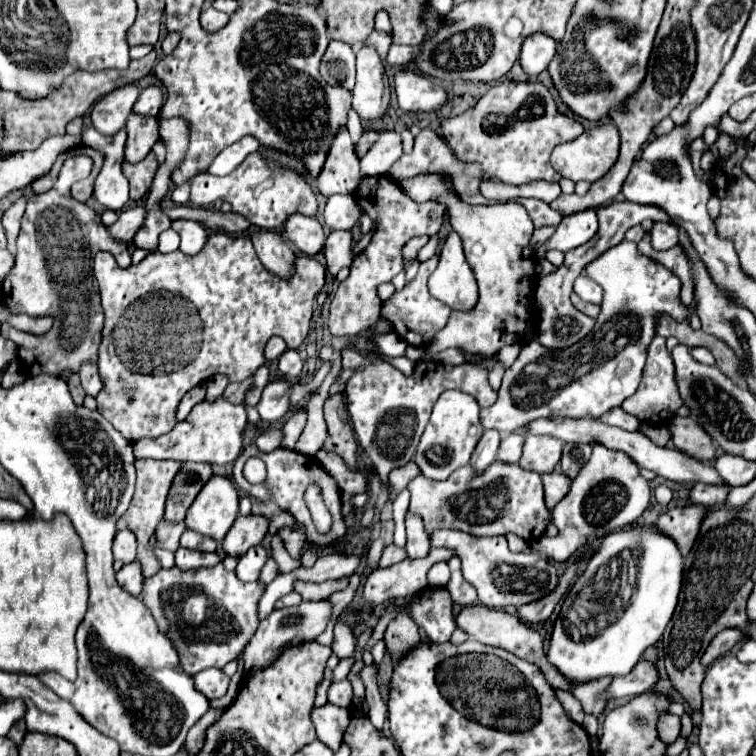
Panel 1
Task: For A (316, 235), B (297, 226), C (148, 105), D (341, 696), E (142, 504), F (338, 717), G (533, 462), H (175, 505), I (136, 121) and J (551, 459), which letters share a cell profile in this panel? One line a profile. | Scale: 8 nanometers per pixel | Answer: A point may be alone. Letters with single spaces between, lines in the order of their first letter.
A B
C
D
E
F
G J
H
I

